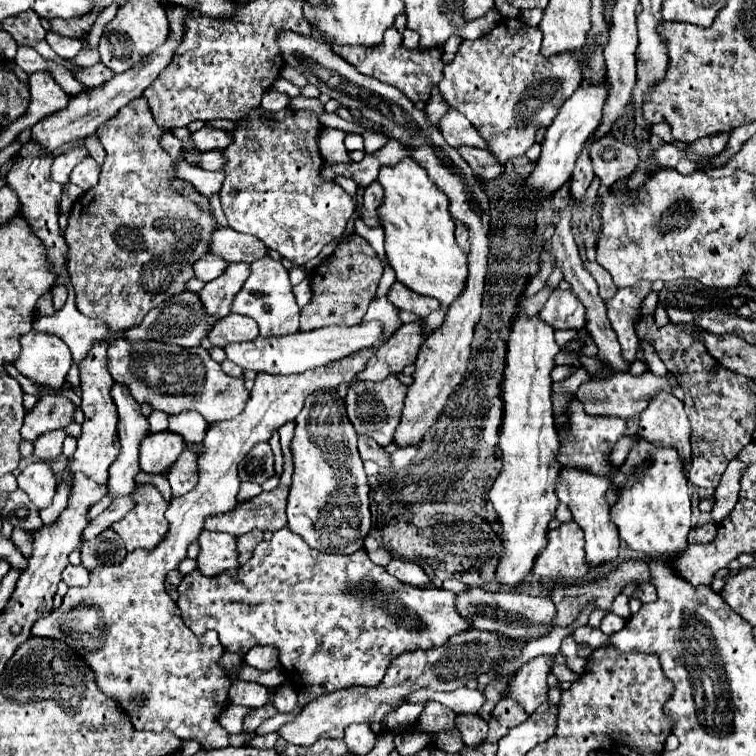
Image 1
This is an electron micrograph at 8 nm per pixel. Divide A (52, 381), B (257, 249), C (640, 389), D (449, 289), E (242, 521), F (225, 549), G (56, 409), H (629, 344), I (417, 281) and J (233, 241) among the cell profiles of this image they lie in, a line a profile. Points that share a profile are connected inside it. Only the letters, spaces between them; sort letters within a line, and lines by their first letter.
A
B J
C
D I
E
F
G
H

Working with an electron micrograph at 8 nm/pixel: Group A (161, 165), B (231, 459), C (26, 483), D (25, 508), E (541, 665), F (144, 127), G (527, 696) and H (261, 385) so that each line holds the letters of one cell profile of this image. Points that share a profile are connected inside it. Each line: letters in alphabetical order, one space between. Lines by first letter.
A F
B H
C
D
E G

